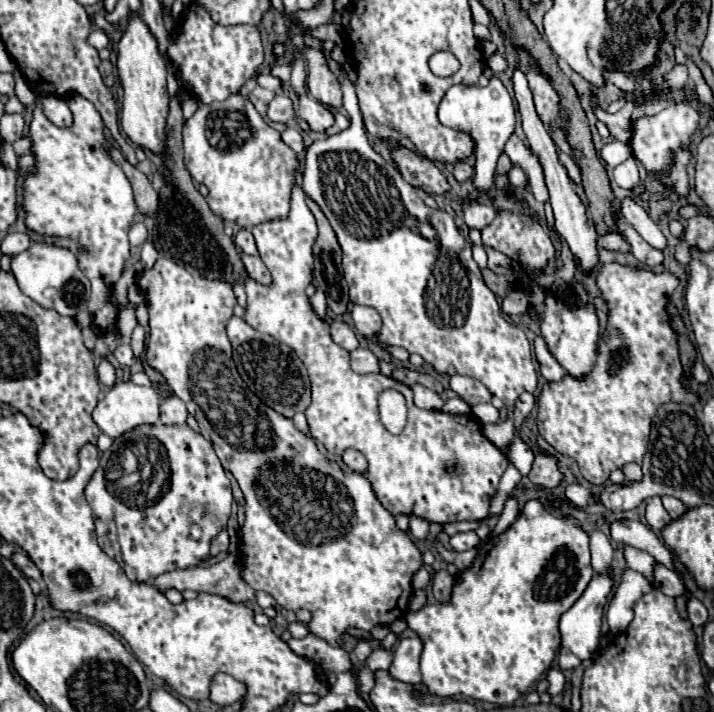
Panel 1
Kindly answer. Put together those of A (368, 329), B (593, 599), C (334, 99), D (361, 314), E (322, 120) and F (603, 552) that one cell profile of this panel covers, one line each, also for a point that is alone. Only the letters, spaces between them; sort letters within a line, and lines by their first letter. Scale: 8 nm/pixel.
A D
B
C
E
F

